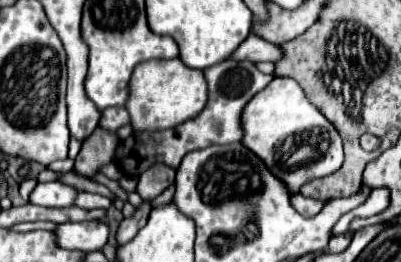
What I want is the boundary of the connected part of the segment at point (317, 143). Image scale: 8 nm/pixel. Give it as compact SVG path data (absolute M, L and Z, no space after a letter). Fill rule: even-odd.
M275 76L273 84L269 84L265 92L253 96L253 100L245 106L245 116L241 116L241 120L245 124L245 136L241 142L261 156L269 170L289 184L293 194L297 194L305 182L329 176L343 164L341 136L309 102L303 88L293 78Z

